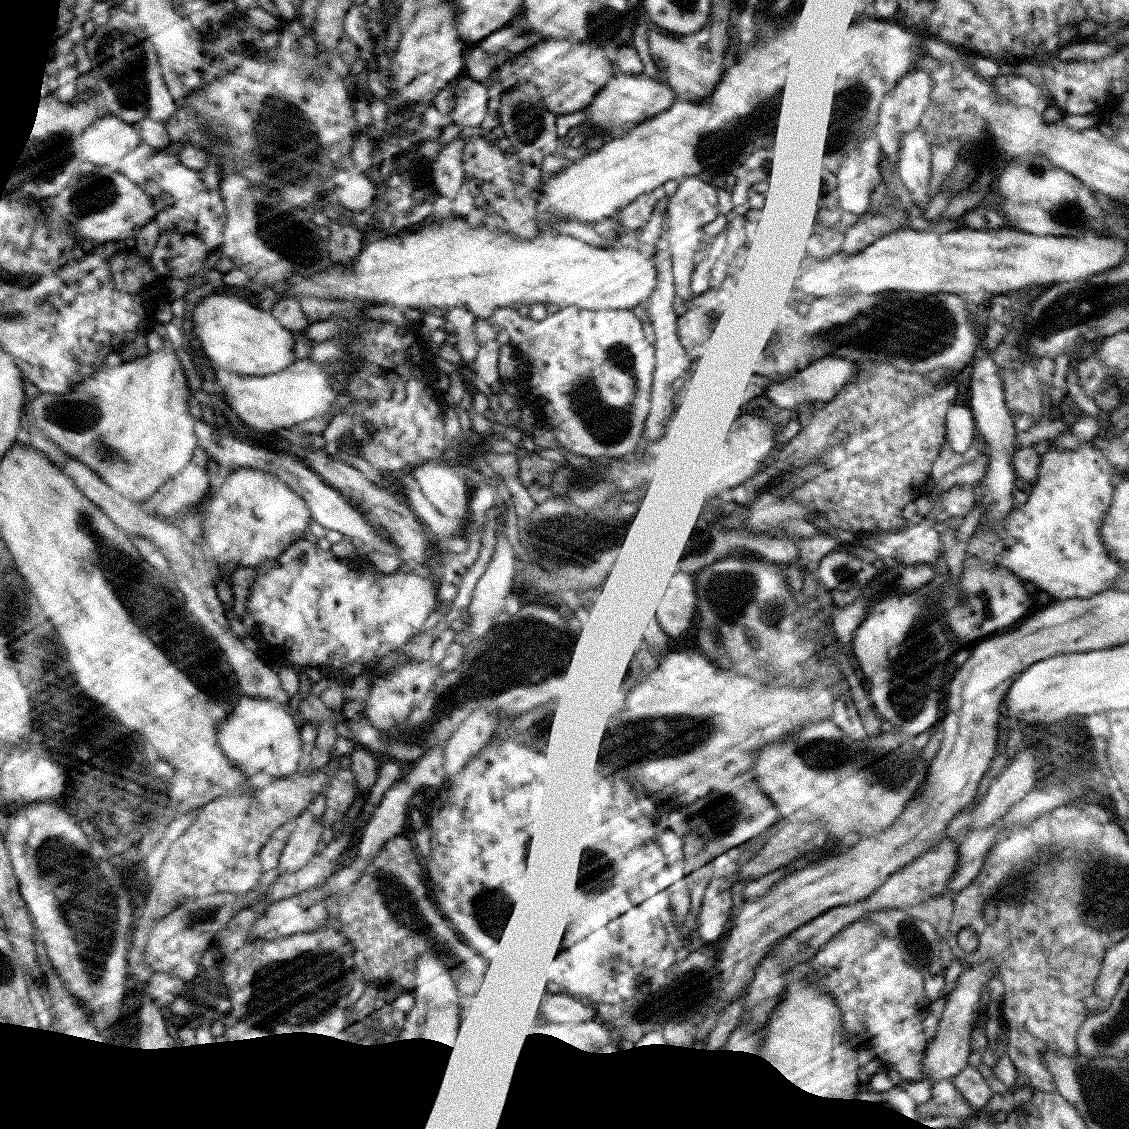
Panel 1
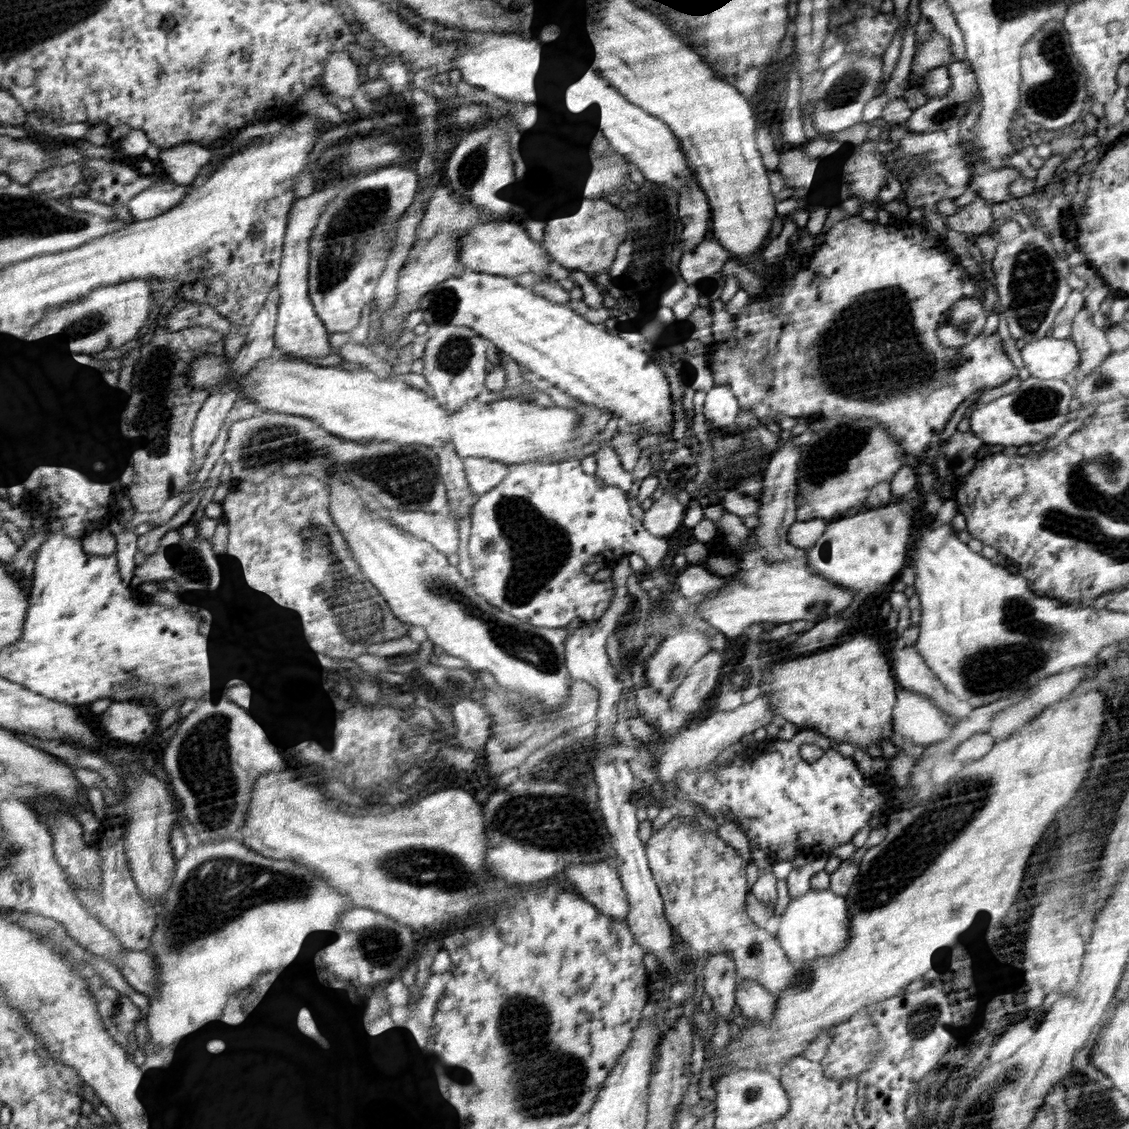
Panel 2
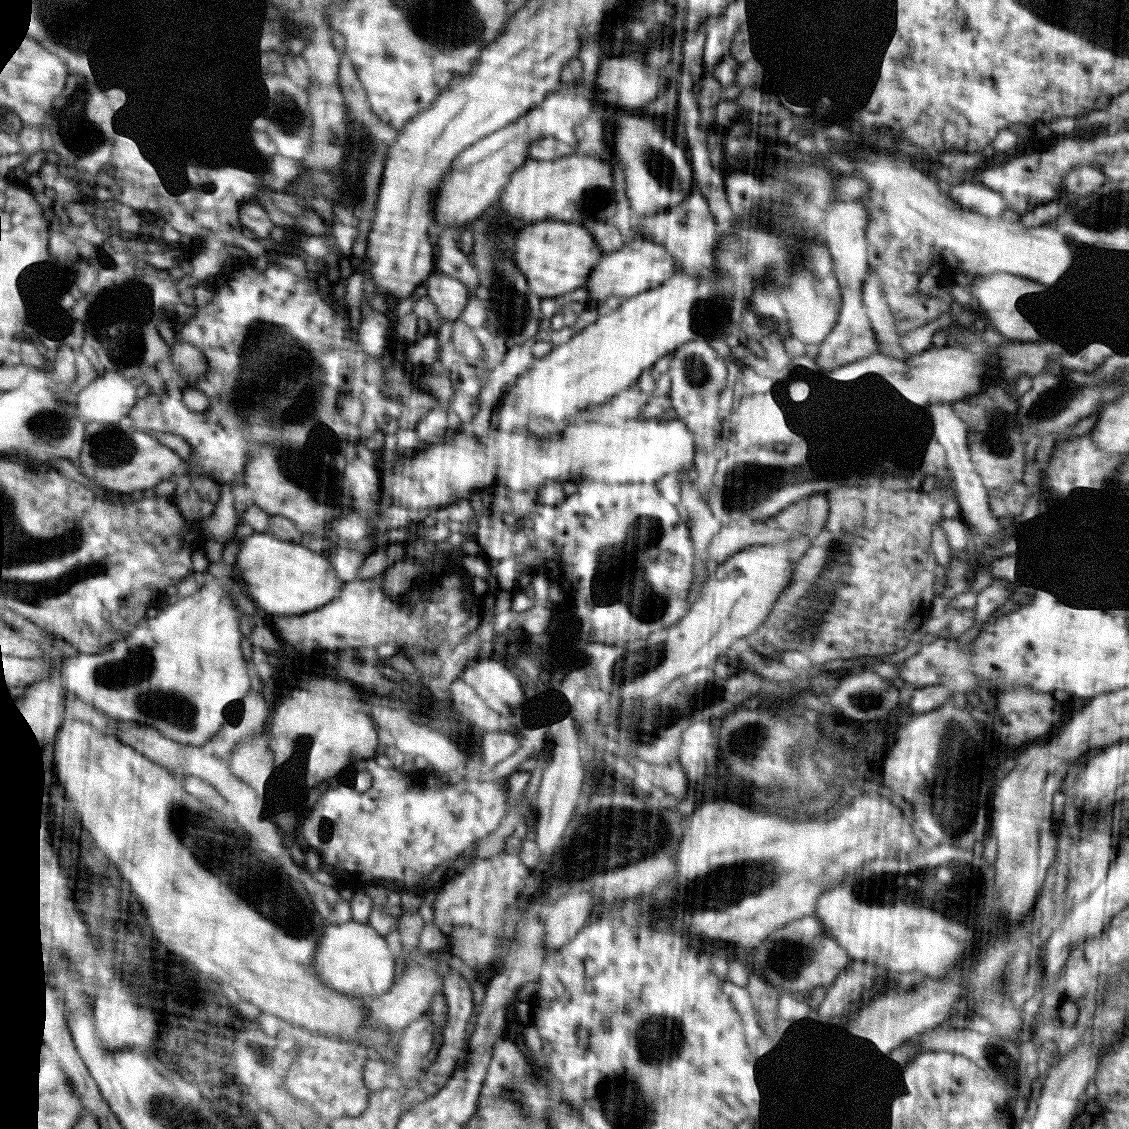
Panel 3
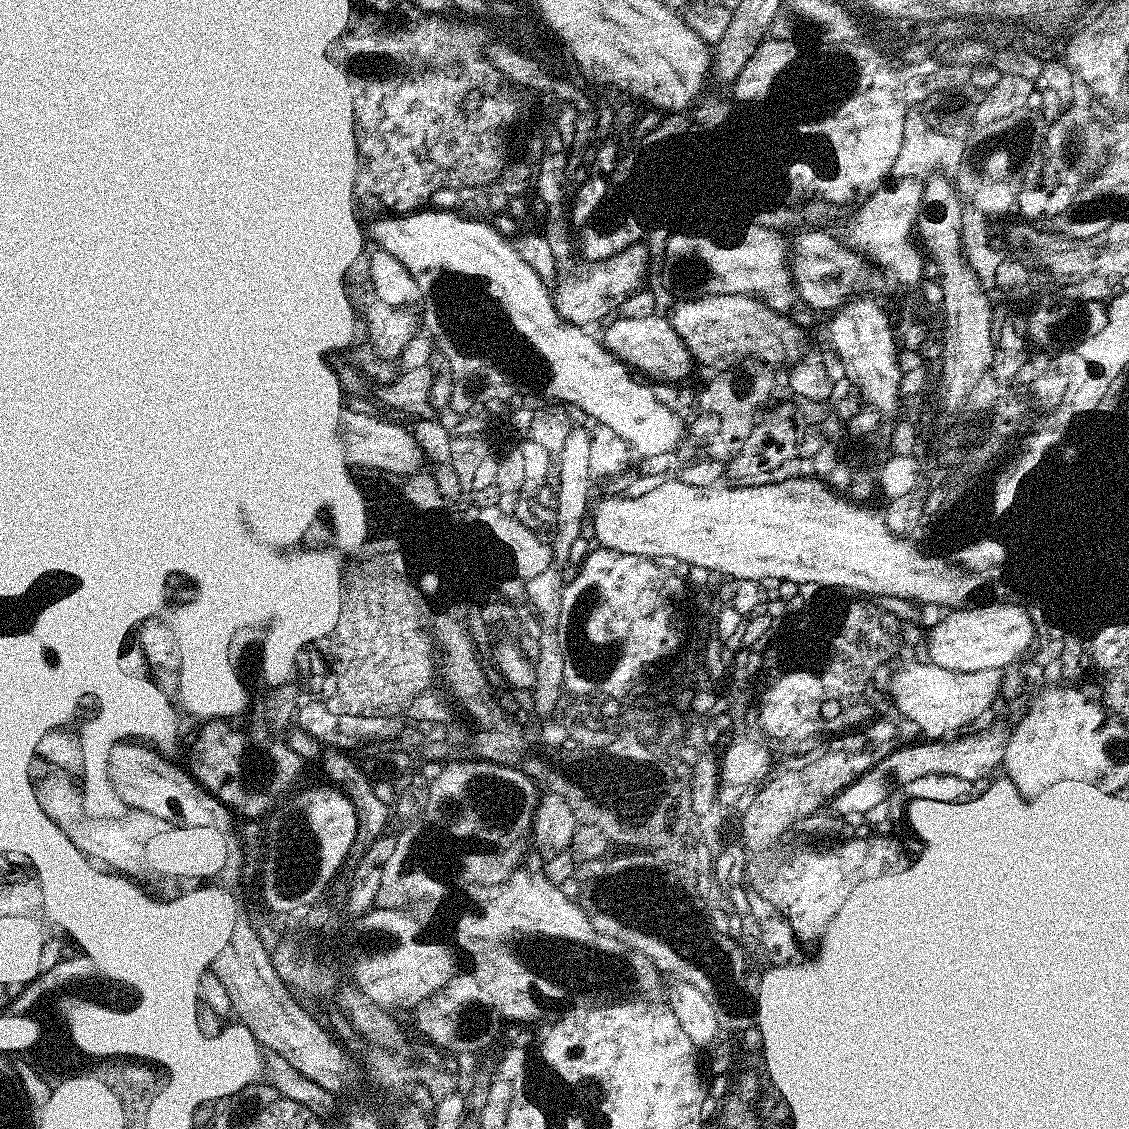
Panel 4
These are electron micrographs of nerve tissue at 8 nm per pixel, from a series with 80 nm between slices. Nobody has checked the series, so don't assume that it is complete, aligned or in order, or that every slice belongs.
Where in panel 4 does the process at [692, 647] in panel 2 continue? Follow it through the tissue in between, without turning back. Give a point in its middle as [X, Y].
[743, 760]

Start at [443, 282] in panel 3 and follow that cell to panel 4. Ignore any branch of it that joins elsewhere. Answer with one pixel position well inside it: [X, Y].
[808, 378]

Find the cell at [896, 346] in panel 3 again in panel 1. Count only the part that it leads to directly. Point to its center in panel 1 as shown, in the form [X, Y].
[915, 166]

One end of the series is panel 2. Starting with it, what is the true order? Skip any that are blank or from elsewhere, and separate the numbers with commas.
2, 3, 1, 4

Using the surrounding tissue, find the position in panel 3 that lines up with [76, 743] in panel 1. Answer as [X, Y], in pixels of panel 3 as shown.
[158, 996]

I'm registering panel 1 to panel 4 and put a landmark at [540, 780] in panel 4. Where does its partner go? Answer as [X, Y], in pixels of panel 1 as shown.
[691, 567]

